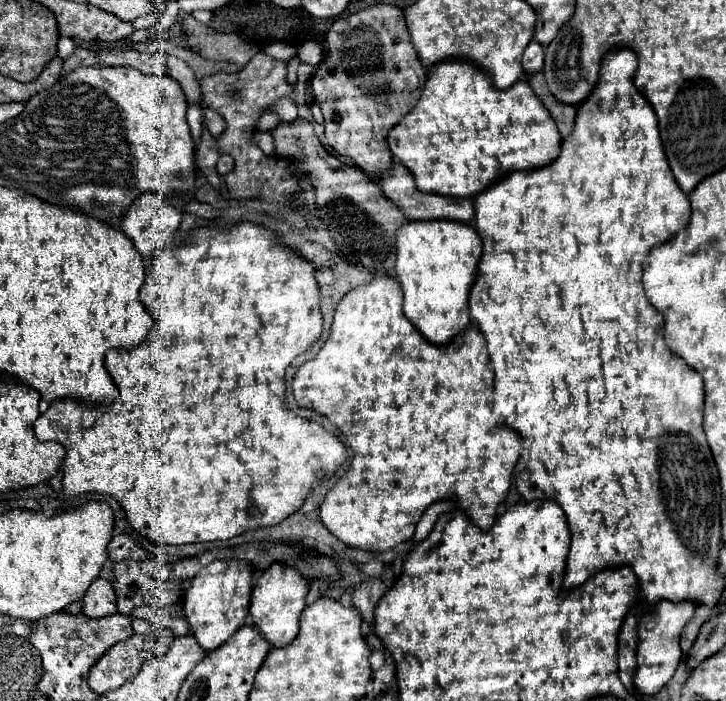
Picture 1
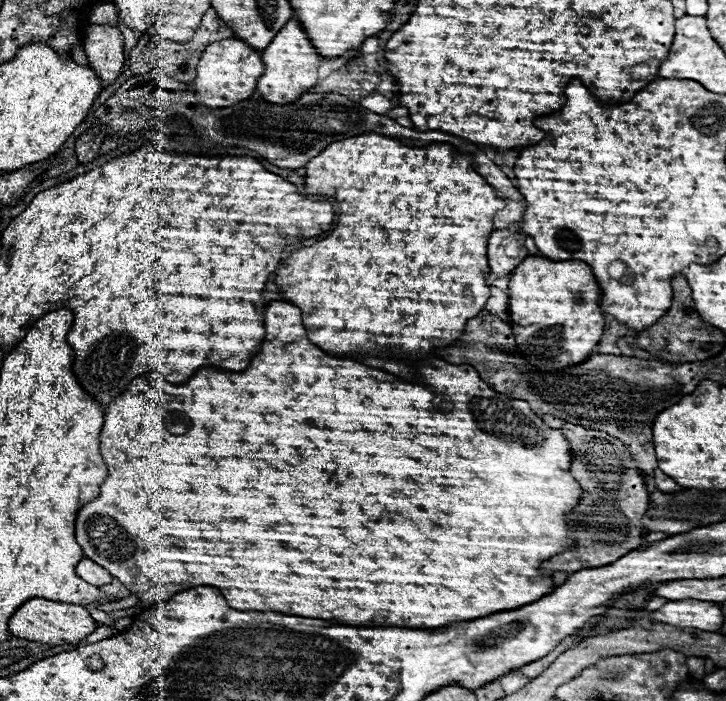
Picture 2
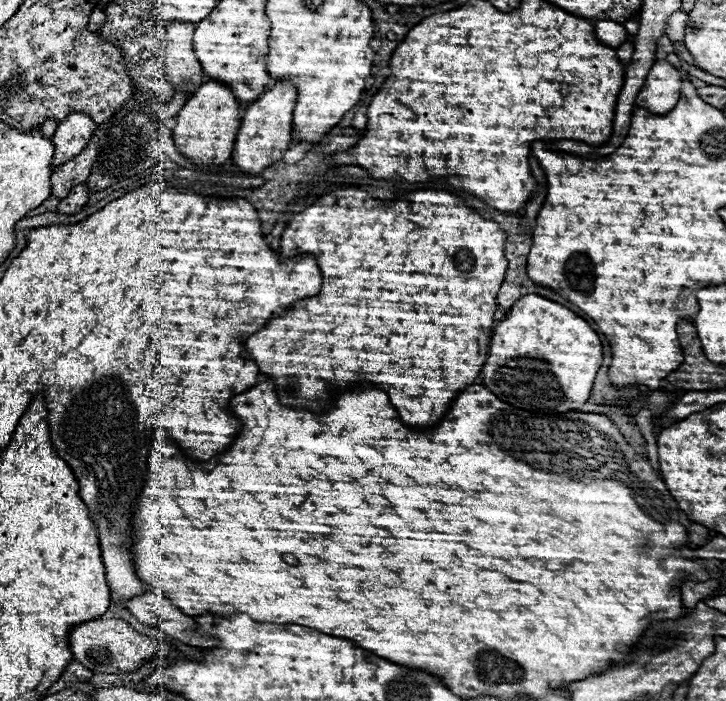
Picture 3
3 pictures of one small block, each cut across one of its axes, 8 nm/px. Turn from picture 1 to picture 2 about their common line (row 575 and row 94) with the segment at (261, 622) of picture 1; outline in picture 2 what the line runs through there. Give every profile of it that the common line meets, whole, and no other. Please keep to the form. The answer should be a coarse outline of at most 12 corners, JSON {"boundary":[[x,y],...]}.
{"boundary":[[296,18],[264,48],[258,92],[290,104],[324,60]]}

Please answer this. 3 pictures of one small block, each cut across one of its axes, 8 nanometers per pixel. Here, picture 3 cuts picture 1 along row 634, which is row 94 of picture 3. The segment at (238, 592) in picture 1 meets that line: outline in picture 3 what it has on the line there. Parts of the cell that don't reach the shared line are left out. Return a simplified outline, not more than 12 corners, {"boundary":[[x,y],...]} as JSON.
{"boundary":[[204,82],[172,130],[192,164],[220,168],[240,128],[240,104]]}

